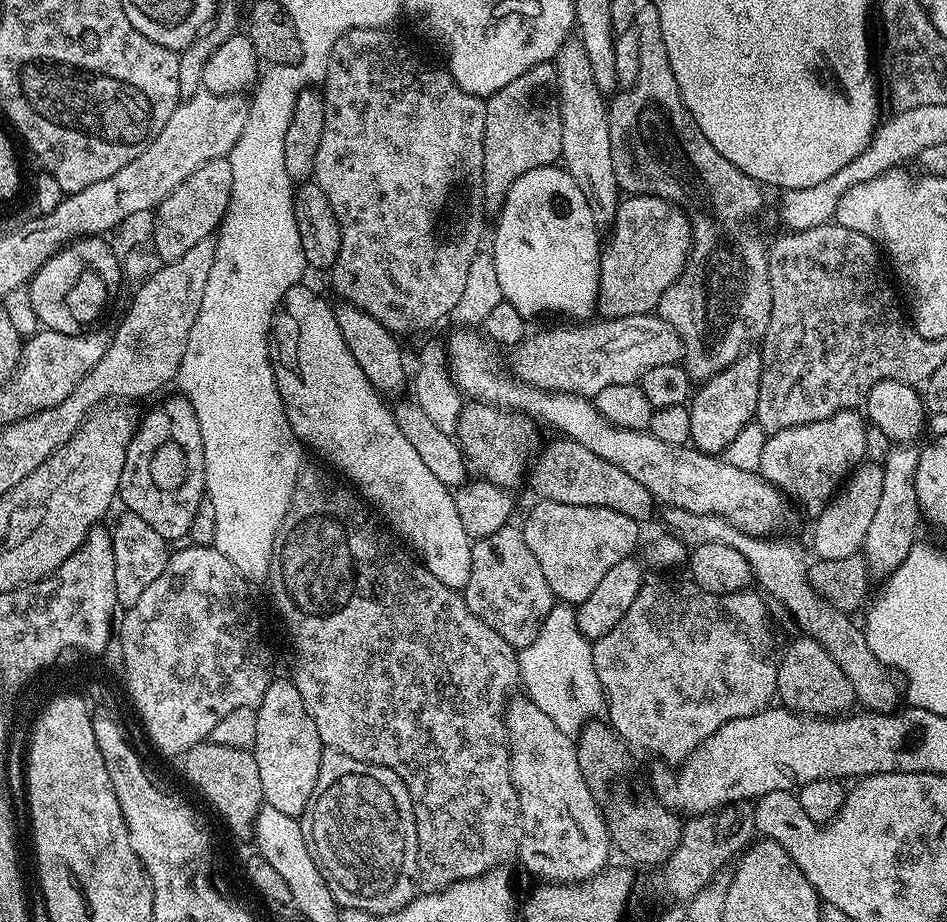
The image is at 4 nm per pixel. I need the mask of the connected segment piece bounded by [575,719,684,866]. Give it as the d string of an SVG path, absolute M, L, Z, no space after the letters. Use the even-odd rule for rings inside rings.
M599 719L590 721L580 735L575 737L575 742L578 770L582 770L582 778L586 778L586 786L604 814L604 822L608 826L608 835L615 851L617 848L626 859L633 860L628 861L633 865L665 864L682 842L684 824L677 813L657 798L651 787L645 786L645 777L643 780L635 776L633 749L612 729L611 724ZM632 788L640 789L632 796Z

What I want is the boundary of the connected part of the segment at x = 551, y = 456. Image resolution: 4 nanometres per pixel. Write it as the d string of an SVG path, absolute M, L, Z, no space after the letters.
M555 438L543 445L542 451L535 457L530 468L530 484L540 500L562 502L566 506L598 506L618 510L637 522L645 522L652 516L654 501L652 494L642 482L630 478L626 470L598 458L591 450L586 450L578 442L567 438Z

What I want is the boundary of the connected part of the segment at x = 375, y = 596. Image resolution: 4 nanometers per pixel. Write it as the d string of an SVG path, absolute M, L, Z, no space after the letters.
M301 471L296 480L292 504L272 543L272 558L266 580L267 583L272 583L272 600L284 618L284 624L292 635L292 644L296 647L294 683L310 718L314 720L318 738L324 748L333 748L342 754L350 754L350 758L377 764L402 778L410 794L418 834L419 883L428 890L448 888L454 882L478 878L499 869L511 856L513 859L517 855L520 846L518 794L510 778L508 731L504 725L504 712L513 695L512 687L521 683L520 658L517 649L512 648L510 642L502 638L502 634L494 634L494 630L490 630L486 622L470 614L463 595L457 589L438 582L438 578L434 578L434 574L430 574L424 563L403 543L397 542L391 535L388 537L384 533L385 525L377 519L373 509L347 483L339 484L335 480L337 477L332 476L327 476L324 472Z

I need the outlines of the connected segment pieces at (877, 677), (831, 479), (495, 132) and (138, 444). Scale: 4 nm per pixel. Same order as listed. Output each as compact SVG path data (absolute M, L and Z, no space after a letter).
M669 507L668 512L664 516L664 520L669 524L671 531L679 536L685 544L695 546L697 544L722 544L724 546L734 546L734 550L738 550L738 554L742 554L742 558L746 558L746 562L750 566L755 583L758 585L769 597L773 596L790 615L796 619L796 624L801 633L814 634L815 638L819 640L821 645L829 652L830 656L840 664L846 677L850 680L856 695L856 704L861 709L870 712L894 712L901 707L900 692L902 696L902 688L895 684L892 680L887 680L890 676L889 669L885 668L880 661L875 660L872 656L872 650L868 647L866 638L864 637L863 627L859 623L856 624L849 613L838 610L832 603L824 596L814 590L811 580L808 578L808 569L810 567L810 559L804 553L804 548L796 540L780 540L784 538L773 538L771 535L767 536L751 536L748 532L743 532L738 526L734 526L726 518L715 516L714 514L690 514L681 508Z
M855 409L840 411L822 422L771 433L762 450L760 475L815 518L864 459L867 423Z
M555 63L539 64L526 74L518 74L510 86L502 86L493 96L487 97L484 105L484 157L482 158L482 186L484 187L484 206L489 213L499 213L504 204L504 196L514 186L522 174L535 168L546 168L560 160L562 150L562 114L558 95L558 74Z
M175 394L169 400L161 402L157 408L152 408L148 413L143 413L142 419L139 421L136 433L132 436L130 446L126 450L126 462L122 466L122 478L120 479L120 490L118 493L119 503L124 503L123 507L127 511L138 514L138 518L142 518L142 522L150 522L150 526L154 526L154 530L158 530L158 534L162 534L162 538L169 542L175 540L183 541L190 530L190 522L194 522L194 510L198 510L200 501L205 499L206 489L204 487L204 447L202 446L202 434L198 426L198 418L194 414L194 406L190 406L190 402L185 400L183 395Z

